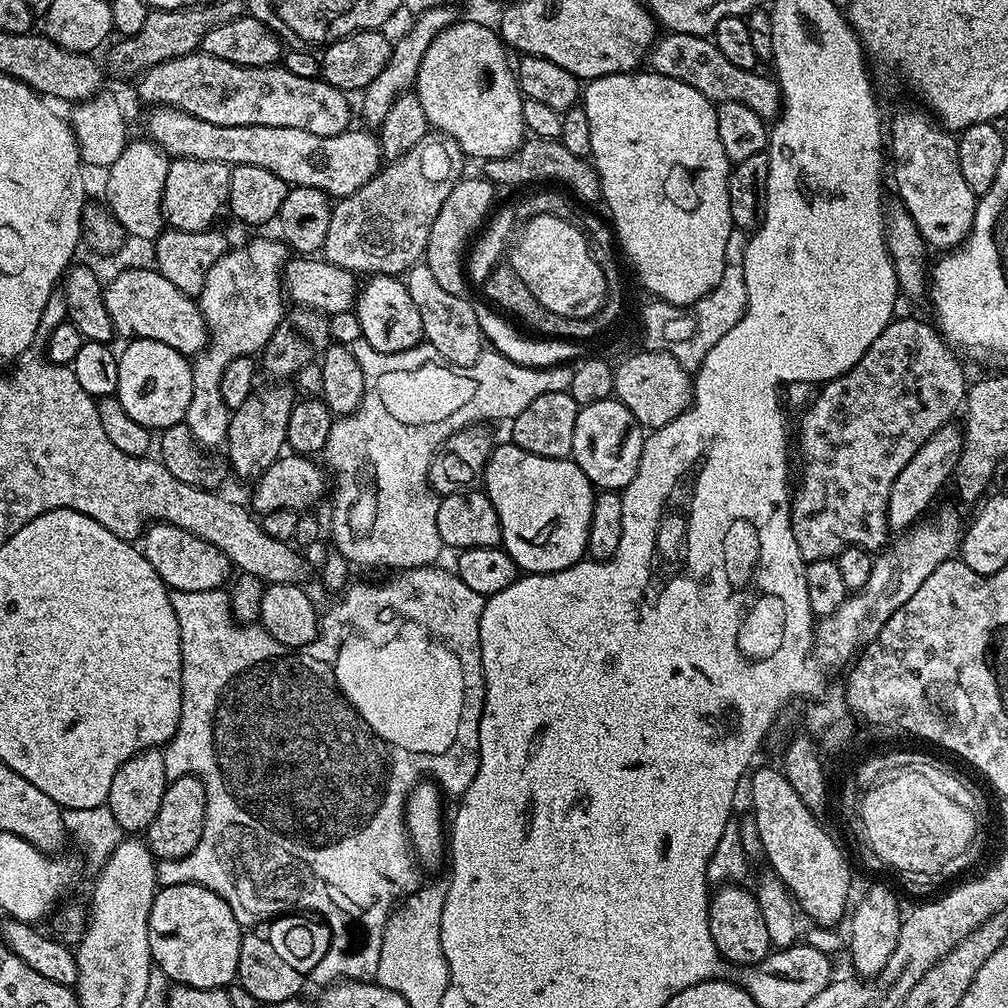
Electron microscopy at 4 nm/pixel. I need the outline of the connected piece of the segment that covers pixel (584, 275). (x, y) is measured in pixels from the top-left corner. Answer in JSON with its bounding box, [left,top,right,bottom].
[510,216,607,320]

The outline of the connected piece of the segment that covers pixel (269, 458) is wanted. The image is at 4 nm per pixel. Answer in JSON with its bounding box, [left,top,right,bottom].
[227,382,298,481]

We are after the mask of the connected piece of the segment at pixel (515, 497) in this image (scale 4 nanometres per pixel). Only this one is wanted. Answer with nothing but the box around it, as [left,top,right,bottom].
[482,442,596,573]

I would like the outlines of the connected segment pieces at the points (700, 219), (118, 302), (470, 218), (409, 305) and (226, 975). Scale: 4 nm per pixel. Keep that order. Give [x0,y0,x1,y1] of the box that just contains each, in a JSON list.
[[582,70,734,306],[104,267,208,358],[422,176,497,296],[354,275,424,354],[148,884,242,988]]

